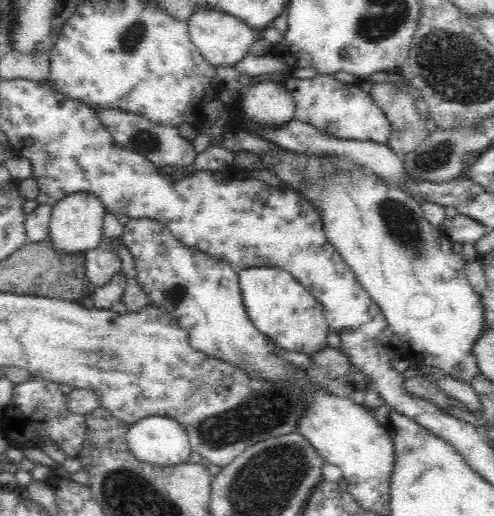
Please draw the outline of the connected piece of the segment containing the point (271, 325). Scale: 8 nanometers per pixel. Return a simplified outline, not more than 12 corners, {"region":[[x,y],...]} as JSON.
{"region":[[238,272],[250,321],[288,352],[312,356],[331,331],[289,272]]}

